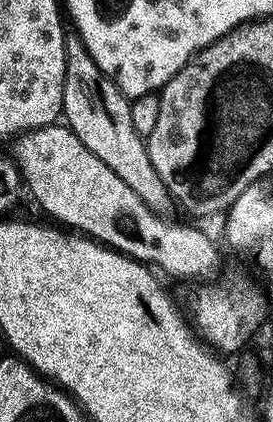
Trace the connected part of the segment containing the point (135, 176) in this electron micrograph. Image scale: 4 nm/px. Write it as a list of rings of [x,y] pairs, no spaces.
[[[74,63],[66,64],[62,114],[65,124],[84,145],[91,144],[94,151],[104,153],[119,165],[127,176],[128,186],[143,200],[143,206],[156,215],[156,221],[166,227],[188,231],[214,229],[213,222],[207,216],[198,216],[183,196],[175,195],[174,186],[166,185],[156,171],[142,141],[143,136],[134,125],[131,104],[116,97],[112,89],[91,74],[79,75]]]

